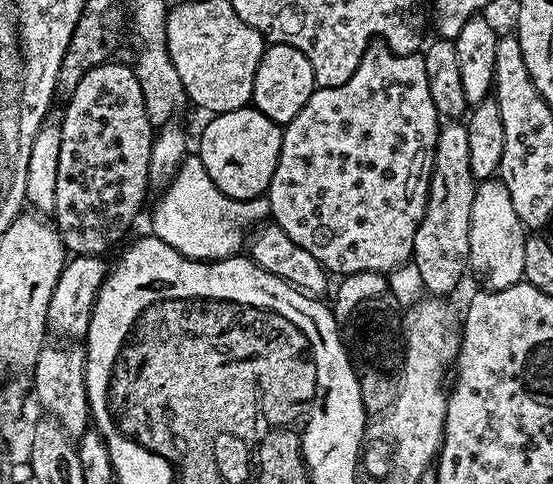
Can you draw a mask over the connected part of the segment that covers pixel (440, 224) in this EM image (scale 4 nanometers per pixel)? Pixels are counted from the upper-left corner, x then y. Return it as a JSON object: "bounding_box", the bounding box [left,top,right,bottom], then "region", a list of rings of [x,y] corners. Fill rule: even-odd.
{"bounding_box":[412,122,476,297],"region":[[[443,122],[438,128],[436,157],[434,158],[434,168],[430,174],[428,205],[424,209],[424,217],[420,221],[420,229],[416,229],[416,241],[412,256],[416,269],[420,269],[422,286],[431,296],[442,297],[438,295],[448,294],[461,281],[462,274],[467,274],[470,262],[468,229],[472,225],[472,201],[474,200],[475,186],[476,180],[472,173],[472,165],[468,165],[468,129],[465,122]]]}

